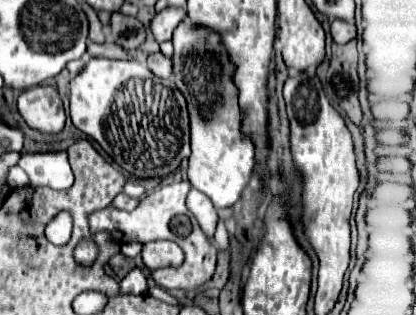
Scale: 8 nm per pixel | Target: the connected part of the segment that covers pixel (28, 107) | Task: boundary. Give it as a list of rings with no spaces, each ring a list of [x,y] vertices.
[[[41,85],[19,95],[19,113],[23,121],[41,135],[59,135],[65,129],[65,111],[55,87]]]

